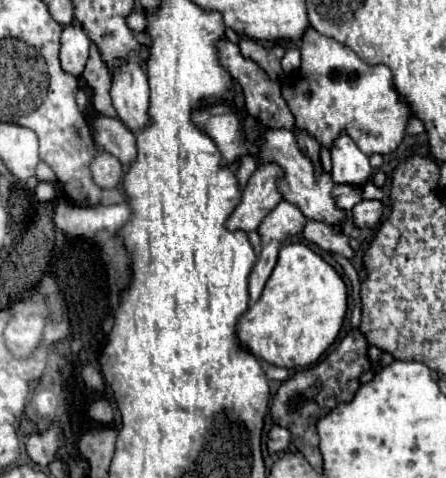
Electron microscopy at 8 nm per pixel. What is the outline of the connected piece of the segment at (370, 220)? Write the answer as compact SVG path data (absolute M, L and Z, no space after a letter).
M362 200L352 210L352 220L356 226L374 228L384 214L386 204L382 200Z

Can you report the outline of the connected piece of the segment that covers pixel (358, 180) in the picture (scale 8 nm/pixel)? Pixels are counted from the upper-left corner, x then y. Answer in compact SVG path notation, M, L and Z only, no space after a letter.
M344 132L338 136L338 140L334 140L330 154L332 154L332 178L336 184L364 186L370 180L372 168L368 156L360 152L354 140Z

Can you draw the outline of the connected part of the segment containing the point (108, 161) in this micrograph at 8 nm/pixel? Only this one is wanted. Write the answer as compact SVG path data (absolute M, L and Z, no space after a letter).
M102 152L98 154L92 164L90 164L90 170L92 170L92 180L100 186L100 188L116 188L122 180L122 164L118 158L110 156L108 152Z

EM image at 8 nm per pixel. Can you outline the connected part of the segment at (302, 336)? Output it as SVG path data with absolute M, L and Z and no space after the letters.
M302 242L280 248L278 262L258 302L238 322L238 340L252 354L282 368L314 364L336 340L346 318L348 292L342 276Z

